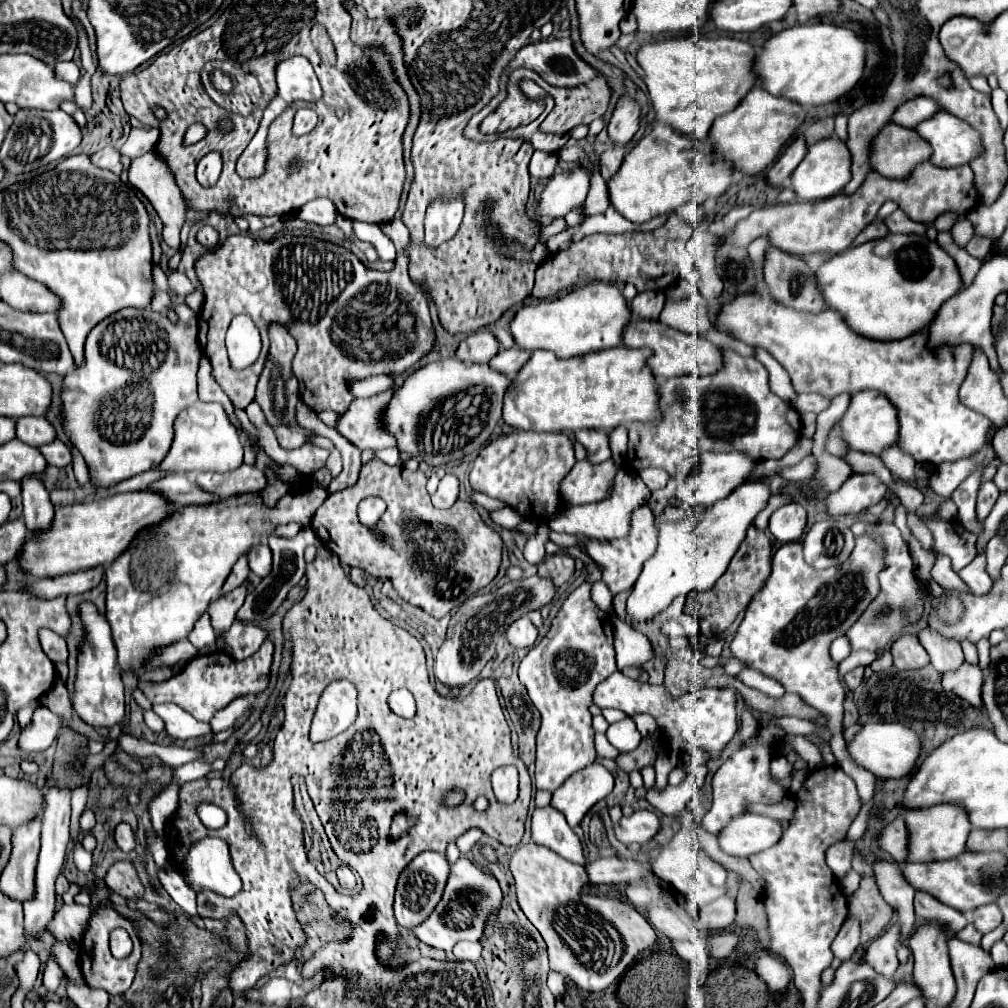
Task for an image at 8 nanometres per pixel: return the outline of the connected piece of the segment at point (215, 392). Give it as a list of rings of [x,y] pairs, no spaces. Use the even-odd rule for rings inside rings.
[[[202,357],[200,369],[198,369],[198,395],[200,395],[200,401],[214,401],[214,403],[220,403],[220,405],[224,407],[224,411],[226,411],[230,423],[238,429],[242,441],[246,439],[244,427],[242,427],[242,423],[238,421],[238,417],[234,415],[234,405],[230,403],[230,399],[226,397],[226,393],[220,389],[220,385],[218,385],[218,383],[212,379],[212,375],[210,375],[210,363],[208,363],[206,357]]]

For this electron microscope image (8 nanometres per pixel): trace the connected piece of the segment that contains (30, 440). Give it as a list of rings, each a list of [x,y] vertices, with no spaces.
[[[20,417],[14,419],[16,423],[16,437],[30,447],[40,447],[56,439],[54,427],[44,417]]]

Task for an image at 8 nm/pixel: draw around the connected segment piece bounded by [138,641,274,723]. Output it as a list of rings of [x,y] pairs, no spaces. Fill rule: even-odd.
[[[264,641],[262,647],[244,661],[234,661],[224,651],[214,651],[208,655],[198,655],[188,661],[188,665],[174,677],[164,683],[138,683],[138,689],[152,701],[152,703],[174,703],[190,713],[196,721],[208,723],[216,711],[224,709],[234,697],[240,695],[256,695],[266,689],[268,673],[272,663],[274,645],[272,641]]]

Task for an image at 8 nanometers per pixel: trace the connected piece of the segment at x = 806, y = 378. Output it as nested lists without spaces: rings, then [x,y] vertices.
[[[742,295],[720,309],[718,327],[724,331],[730,331],[736,339],[744,341],[746,345],[766,349],[788,371],[796,393],[820,393],[820,395],[832,399],[840,393],[854,395],[864,389],[874,389],[874,391],[880,391],[882,395],[886,395],[898,411],[900,445],[916,461],[930,461],[930,463],[938,465],[942,461],[956,461],[956,459],[968,457],[976,451],[982,451],[984,453],[982,467],[984,467],[990,459],[996,457],[994,449],[990,445],[986,445],[986,431],[992,425],[990,419],[964,407],[958,401],[958,387],[968,371],[970,357],[972,357],[972,345],[944,343],[944,345],[938,345],[936,349],[930,349],[928,347],[930,325],[926,325],[920,331],[916,331],[904,339],[898,339],[898,341],[876,341],[876,339],[868,339],[868,337],[854,333],[840,317],[836,317],[836,313],[832,309],[822,311],[818,315],[806,315],[806,313],[778,305],[768,295],[762,295],[762,297]]]

